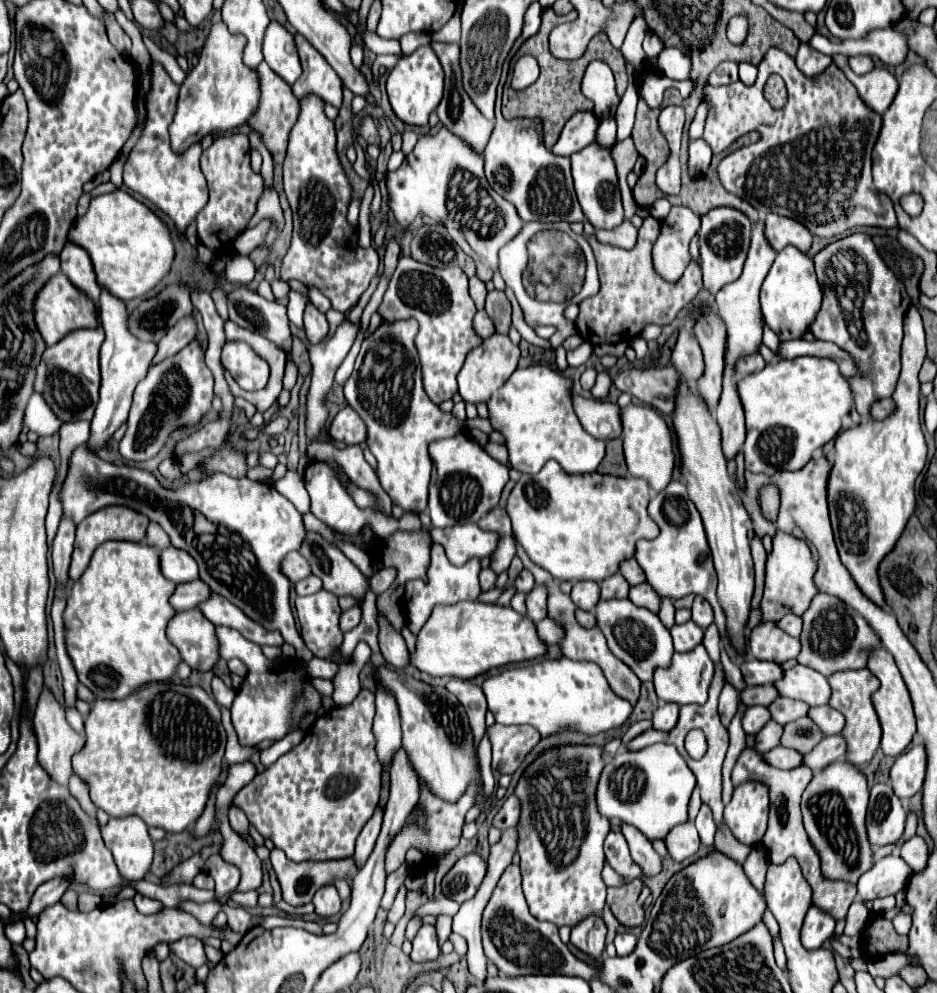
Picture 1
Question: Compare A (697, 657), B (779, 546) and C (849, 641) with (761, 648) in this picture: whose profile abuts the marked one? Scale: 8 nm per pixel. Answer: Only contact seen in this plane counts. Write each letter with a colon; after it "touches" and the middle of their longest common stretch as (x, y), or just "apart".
A: apart
B: touches (767, 622)
C: touches (800, 647)

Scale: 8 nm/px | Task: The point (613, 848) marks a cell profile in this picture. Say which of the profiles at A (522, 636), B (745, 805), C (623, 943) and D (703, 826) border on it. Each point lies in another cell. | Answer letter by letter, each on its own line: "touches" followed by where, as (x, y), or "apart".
A: apart
B: apart
C: apart
D: apart

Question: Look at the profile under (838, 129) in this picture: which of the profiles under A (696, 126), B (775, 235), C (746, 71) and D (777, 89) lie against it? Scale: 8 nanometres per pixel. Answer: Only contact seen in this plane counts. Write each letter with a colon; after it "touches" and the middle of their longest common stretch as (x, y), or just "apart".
A: touches (707, 111)
B: touches (791, 218)
C: touches (753, 83)
D: touches (785, 88)

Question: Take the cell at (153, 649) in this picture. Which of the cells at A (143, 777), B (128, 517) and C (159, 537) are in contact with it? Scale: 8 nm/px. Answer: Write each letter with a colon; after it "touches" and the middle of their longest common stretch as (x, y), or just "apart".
A: touches (134, 690)
B: touches (98, 546)
C: touches (151, 546)

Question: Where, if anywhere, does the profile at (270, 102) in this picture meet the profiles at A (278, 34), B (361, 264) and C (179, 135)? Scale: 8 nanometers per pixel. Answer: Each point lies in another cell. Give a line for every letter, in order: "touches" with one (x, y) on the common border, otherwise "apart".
A: touches (276, 74)
B: touches (289, 132)
C: touches (259, 96)

